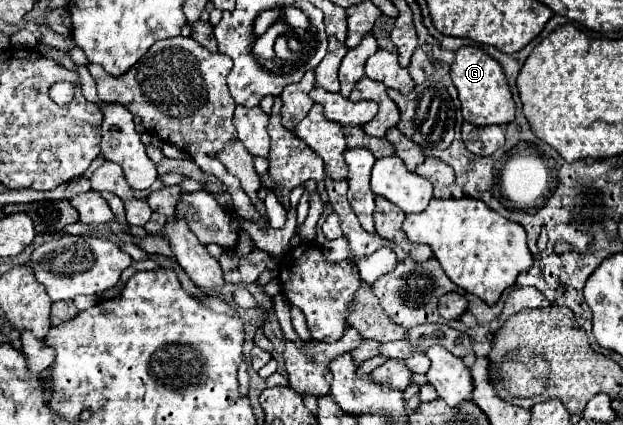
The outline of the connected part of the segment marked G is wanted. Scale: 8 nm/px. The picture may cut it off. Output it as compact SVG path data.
M462 46L454 54L450 76L458 90L462 102L462 116L466 122L476 126L490 126L490 124L508 124L514 120L514 100L506 76L502 72L502 66L486 52L482 52L476 46Z

